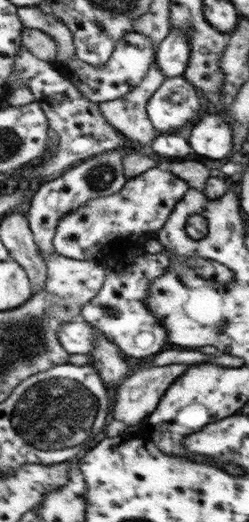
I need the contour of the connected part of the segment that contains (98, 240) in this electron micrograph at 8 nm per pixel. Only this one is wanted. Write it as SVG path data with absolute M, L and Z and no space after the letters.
M152 167L128 180L121 191L92 199L76 211L69 211L56 227L53 237L55 251L70 259L102 261L104 255L120 246L136 247L140 239L156 235L166 225L174 206L186 197L190 189L186 181L171 172Z

